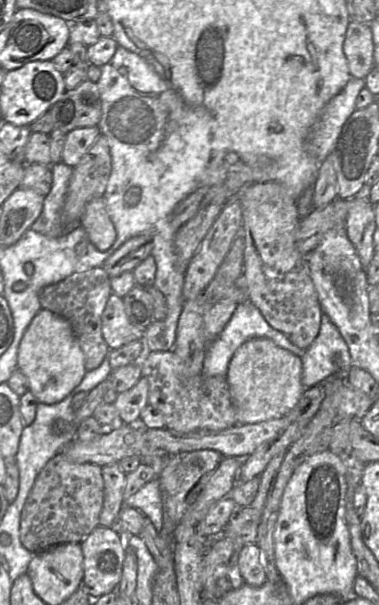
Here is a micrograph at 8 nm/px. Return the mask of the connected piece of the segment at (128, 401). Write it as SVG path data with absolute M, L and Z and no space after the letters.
M143 376L131 389L118 394L113 405L124 424L137 424L141 411L148 404L149 384Z

